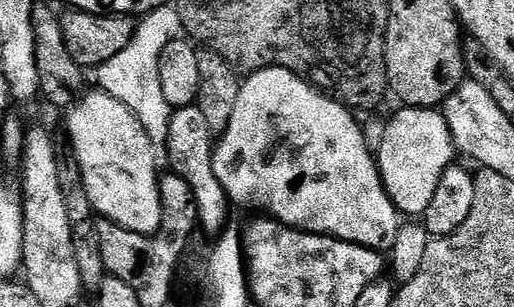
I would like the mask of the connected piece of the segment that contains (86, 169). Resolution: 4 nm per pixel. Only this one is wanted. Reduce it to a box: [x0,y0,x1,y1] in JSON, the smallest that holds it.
[68,90,162,236]

